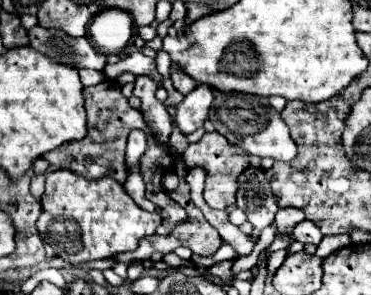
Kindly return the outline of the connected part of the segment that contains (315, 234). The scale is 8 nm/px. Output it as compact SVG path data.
M310 221L298 223L298 225L294 227L292 235L294 235L300 243L314 243L314 245L318 245L318 243L322 241L322 233L320 233L320 231L314 227L314 223L310 223Z

